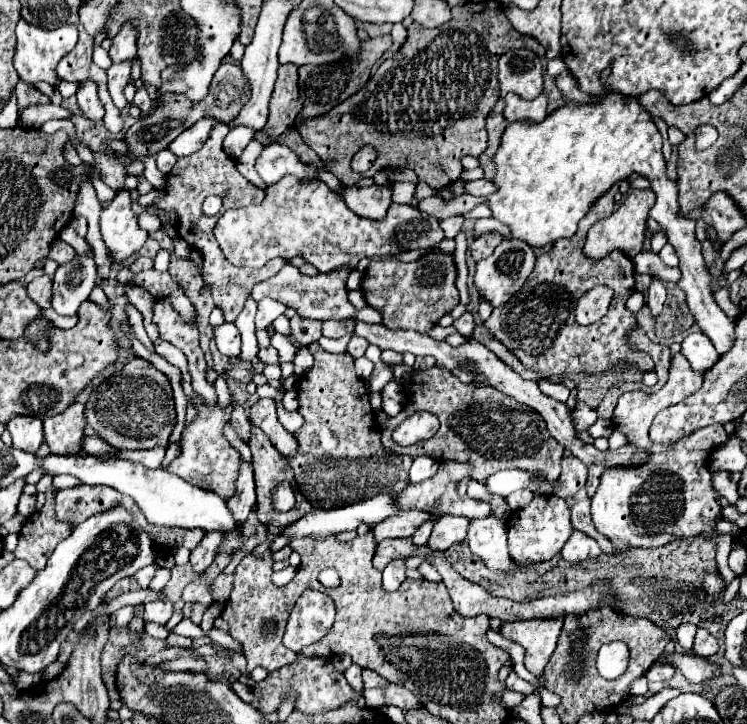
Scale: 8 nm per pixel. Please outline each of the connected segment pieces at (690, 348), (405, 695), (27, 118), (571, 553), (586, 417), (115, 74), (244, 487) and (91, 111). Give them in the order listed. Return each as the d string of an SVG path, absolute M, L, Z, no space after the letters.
M702 332L689 334L682 340L682 354L698 372L710 370L720 358L710 339Z
M388 684L386 688L382 688L384 692L384 698L386 698L386 704L392 704L392 706L398 706L398 708L408 708L408 706L420 706L418 698L406 690L404 686L398 686L398 684Z
M44 104L44 106L30 106L26 108L20 118L18 118L18 124L24 126L24 128L40 128L42 122L46 120L52 120L52 118L58 118L58 120L70 120L72 118L72 112L64 106L54 106L54 104Z
M572 530L568 542L562 548L562 558L568 562L580 562L580 560L594 558L600 554L602 554L602 550L600 550L598 542L580 530Z
M584 402L576 404L572 416L574 416L574 428L578 432L586 432L596 422L596 412L590 406L586 406Z
M132 60L116 62L108 68L108 92L112 96L112 102L120 110L128 104L128 100L124 96L124 88L130 82L130 72L132 72Z
M240 460L240 470L238 470L238 478L236 478L236 492L232 498L226 500L228 508L232 510L236 522L240 522L240 526L244 524L244 520L248 518L250 508L256 502L256 490L254 490L254 474L252 474L252 462Z
M92 80L80 82L76 96L78 96L78 106L82 108L84 116L88 116L92 122L102 120L104 106L102 106L102 102L98 98L98 86L96 86L96 82L92 82Z

